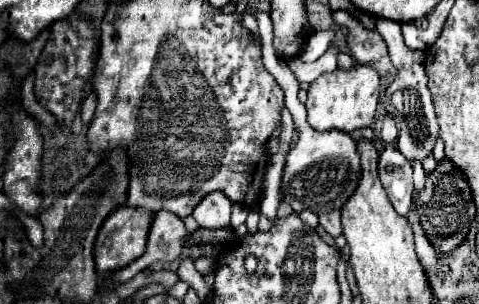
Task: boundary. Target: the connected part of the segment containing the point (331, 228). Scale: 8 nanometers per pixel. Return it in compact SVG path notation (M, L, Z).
M329 211L325 215L319 217L319 225L331 235L331 237L339 237L341 235L341 215L339 211Z

